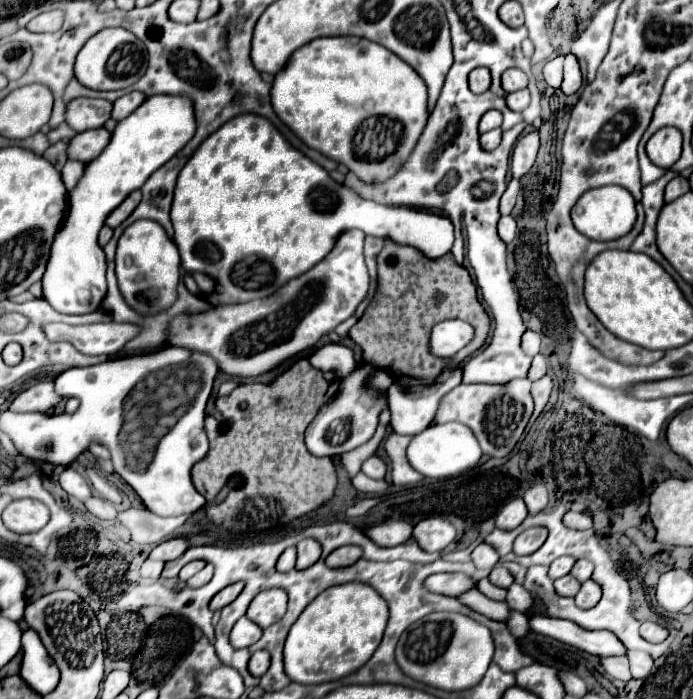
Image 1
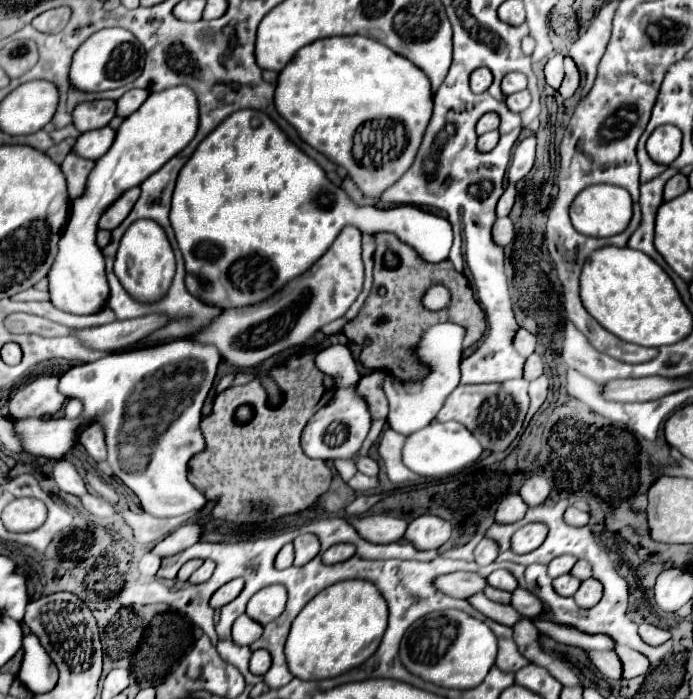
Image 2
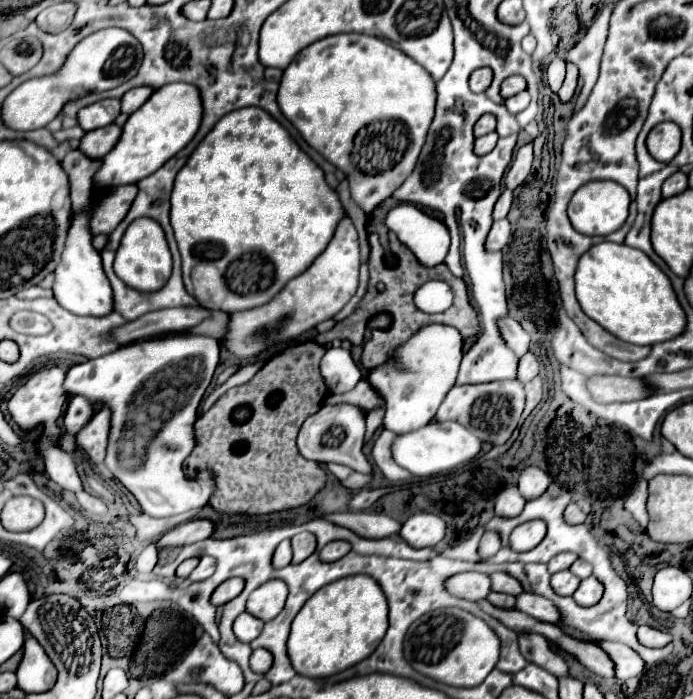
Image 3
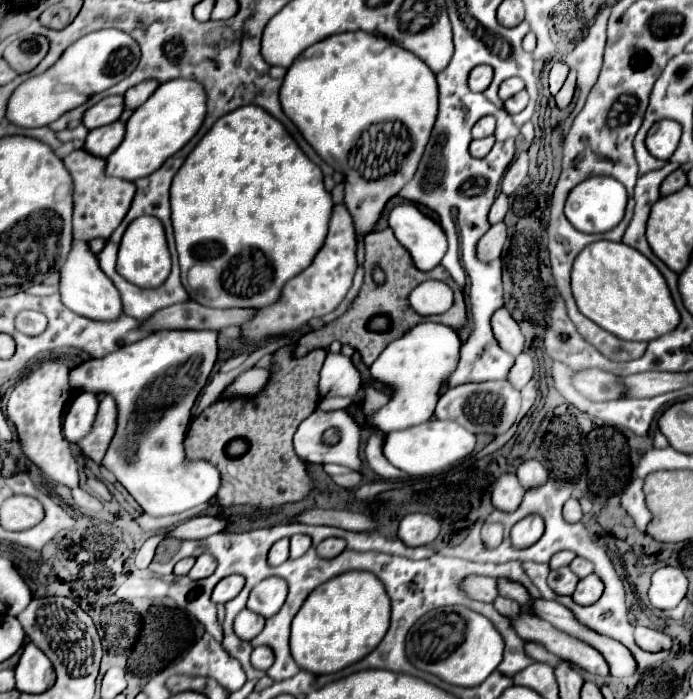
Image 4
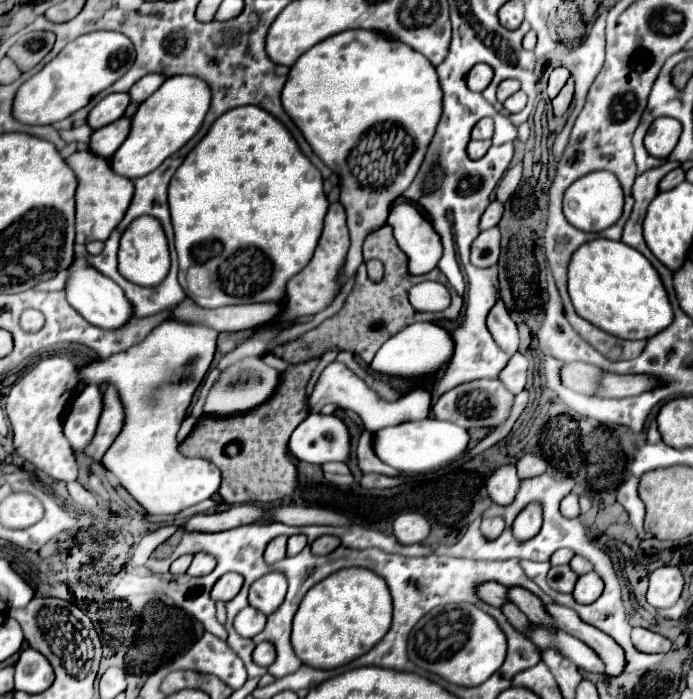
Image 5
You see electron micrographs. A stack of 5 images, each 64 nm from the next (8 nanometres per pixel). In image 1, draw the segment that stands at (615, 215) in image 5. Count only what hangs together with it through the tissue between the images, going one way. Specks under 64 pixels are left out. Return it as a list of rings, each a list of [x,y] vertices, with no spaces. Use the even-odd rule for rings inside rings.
[[[600,186],[594,190],[588,190],[572,208],[572,222],[578,232],[584,236],[598,240],[598,242],[608,242],[608,240],[618,240],[626,236],[634,222],[636,222],[636,202],[634,196],[622,188],[622,186]]]

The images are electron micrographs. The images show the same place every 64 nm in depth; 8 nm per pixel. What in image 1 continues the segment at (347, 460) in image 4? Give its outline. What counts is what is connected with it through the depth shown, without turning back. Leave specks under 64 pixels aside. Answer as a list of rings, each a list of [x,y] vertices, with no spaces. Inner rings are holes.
[[[360,362],[342,380],[338,394],[320,408],[306,430],[306,446],[314,456],[340,456],[342,452],[354,450],[374,436],[380,414],[388,408],[388,390],[368,386],[368,380],[376,370],[378,368],[372,362]],[[370,456],[370,458],[362,464],[362,472],[364,472],[368,478],[384,480],[384,476],[386,476],[386,462],[384,462],[380,456]]]

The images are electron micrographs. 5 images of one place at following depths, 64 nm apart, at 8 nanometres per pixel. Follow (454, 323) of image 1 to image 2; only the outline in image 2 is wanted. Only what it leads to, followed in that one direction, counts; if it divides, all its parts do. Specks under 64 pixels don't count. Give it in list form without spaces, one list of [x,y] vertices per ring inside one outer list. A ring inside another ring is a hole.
[[[444,322],[444,324],[434,324],[424,332],[424,340],[420,340],[420,360],[424,364],[432,364],[432,372],[416,382],[416,384],[402,384],[400,380],[386,378],[384,382],[384,392],[390,402],[390,414],[388,414],[388,424],[392,430],[410,436],[424,426],[428,426],[438,410],[442,408],[446,396],[460,384],[460,360],[462,360],[462,342],[464,342],[466,328],[454,322]]]

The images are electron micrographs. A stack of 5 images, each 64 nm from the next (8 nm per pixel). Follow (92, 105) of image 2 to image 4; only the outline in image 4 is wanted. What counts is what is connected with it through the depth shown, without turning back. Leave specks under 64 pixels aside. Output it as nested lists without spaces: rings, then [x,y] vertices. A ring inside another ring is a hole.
[[[108,96],[84,112],[82,124],[88,130],[112,124],[120,118],[122,110],[124,110],[124,96]]]

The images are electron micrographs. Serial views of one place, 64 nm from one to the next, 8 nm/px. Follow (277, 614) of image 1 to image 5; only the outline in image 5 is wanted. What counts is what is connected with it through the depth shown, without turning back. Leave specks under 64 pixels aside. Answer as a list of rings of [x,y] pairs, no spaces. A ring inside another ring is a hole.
[[[270,572],[268,576],[262,576],[260,580],[256,580],[252,584],[248,602],[250,602],[252,608],[256,608],[256,610],[260,610],[268,616],[268,614],[272,614],[280,608],[284,598],[286,598],[284,574]]]

